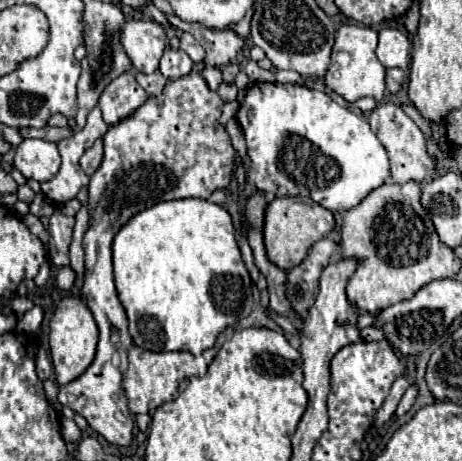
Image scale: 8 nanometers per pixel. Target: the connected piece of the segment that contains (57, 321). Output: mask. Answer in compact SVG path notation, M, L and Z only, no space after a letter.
M68 296L58 302L50 320L50 358L56 374L56 382L60 386L76 380L94 360L96 342L98 342L98 326L94 322L92 312L86 308L84 300Z

